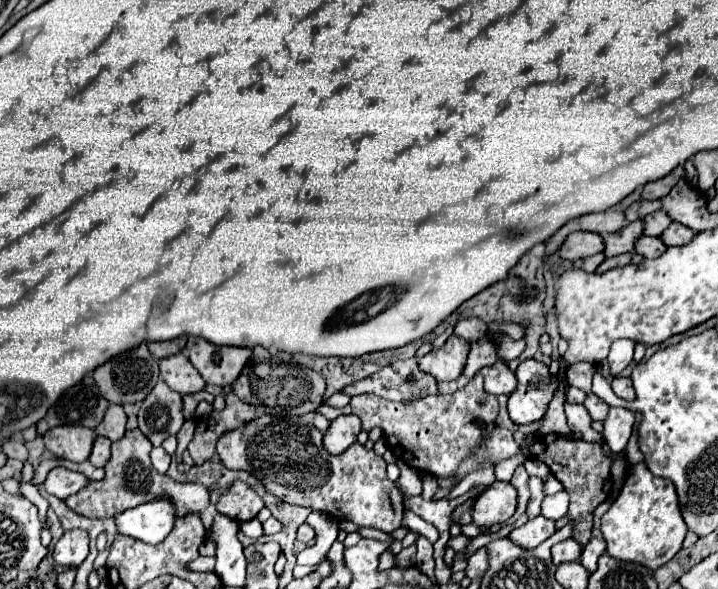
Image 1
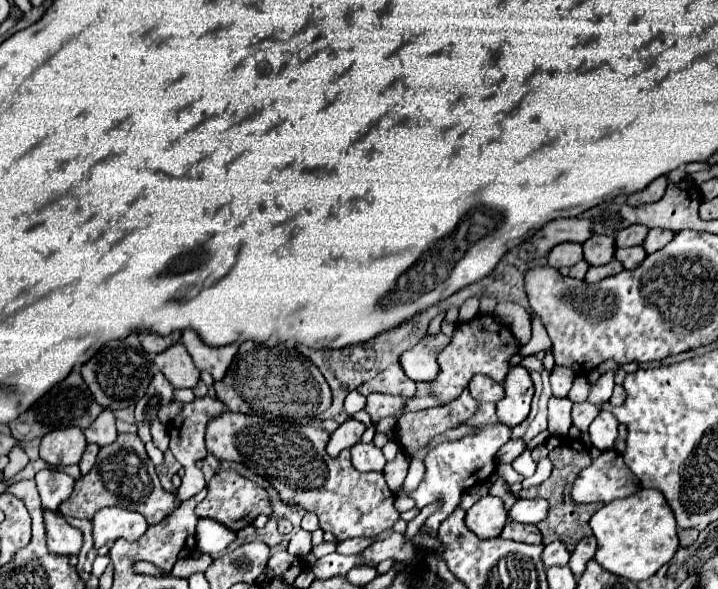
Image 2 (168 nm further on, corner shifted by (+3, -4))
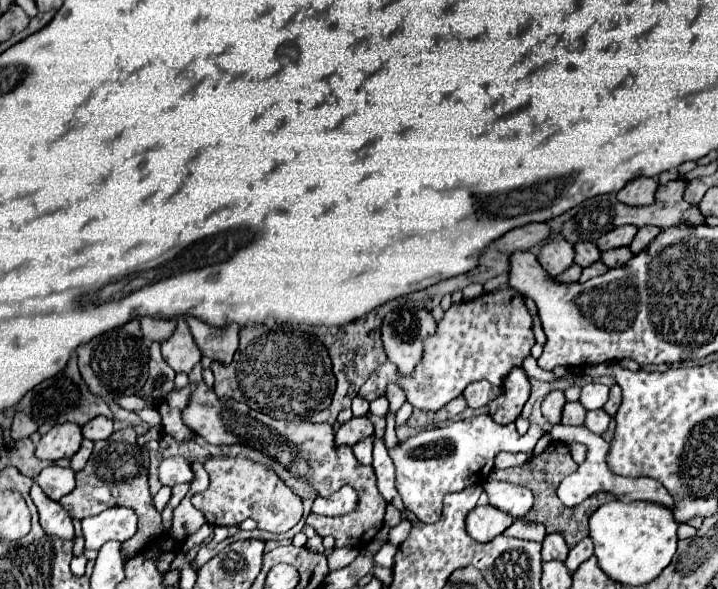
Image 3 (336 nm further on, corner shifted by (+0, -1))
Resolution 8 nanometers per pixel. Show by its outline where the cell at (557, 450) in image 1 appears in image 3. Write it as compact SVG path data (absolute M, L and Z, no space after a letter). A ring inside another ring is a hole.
M551 442L551 444L547 446L547 450L545 450L543 454L539 454L539 456L533 456L529 464L507 468L507 470L493 470L491 476L493 476L495 480L505 480L505 482L513 482L513 484L527 486L527 488L533 492L533 496L535 496L535 504L533 504L533 508L525 514L523 520L543 524L549 534L551 534L551 532L563 534L565 540L567 540L567 546L573 548L577 542L581 542L583 538L587 538L587 534L589 534L589 516L591 516L601 504L613 500L611 494L601 492L601 494L595 494L595 496L591 496L589 500L581 502L579 506L573 506L573 508L563 506L563 502L559 502L555 490L557 490L559 482L561 482L565 476L569 476L571 472L575 472L575 466L577 466L577 464L573 462L567 444L563 444L563 442Z

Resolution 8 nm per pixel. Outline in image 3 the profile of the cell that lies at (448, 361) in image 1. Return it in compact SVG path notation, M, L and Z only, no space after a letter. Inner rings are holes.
M407 302L395 310L391 310L383 324L381 324L381 338L383 338L383 348L387 350L387 358L389 362L393 362L403 374L411 374L413 368L417 366L421 354L423 354L423 342L427 336L433 336L435 334L435 320L431 316L429 310L425 308L415 308L413 302Z

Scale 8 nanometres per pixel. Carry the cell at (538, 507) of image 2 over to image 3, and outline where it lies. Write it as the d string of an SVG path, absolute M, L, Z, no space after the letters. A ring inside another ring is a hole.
M487 478L483 482L483 490L487 492L491 506L511 514L513 518L523 518L533 506L531 490L511 482L499 482L499 480Z

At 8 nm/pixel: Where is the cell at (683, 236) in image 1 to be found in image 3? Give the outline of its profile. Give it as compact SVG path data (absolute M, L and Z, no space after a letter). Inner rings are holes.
M643 226L643 228L639 228L637 234L635 234L635 238L633 238L633 242L629 244L629 250L633 254L641 252L657 234L659 234L659 228L655 228L655 226Z

